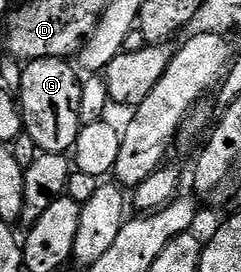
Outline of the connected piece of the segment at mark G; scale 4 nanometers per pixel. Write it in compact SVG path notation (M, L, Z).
M60 57L31 61L22 68L19 104L21 114L25 117L24 132L29 133L31 139L35 139L41 153L68 154L77 142L83 118L81 85L77 82L76 72L78 70L68 60Z

